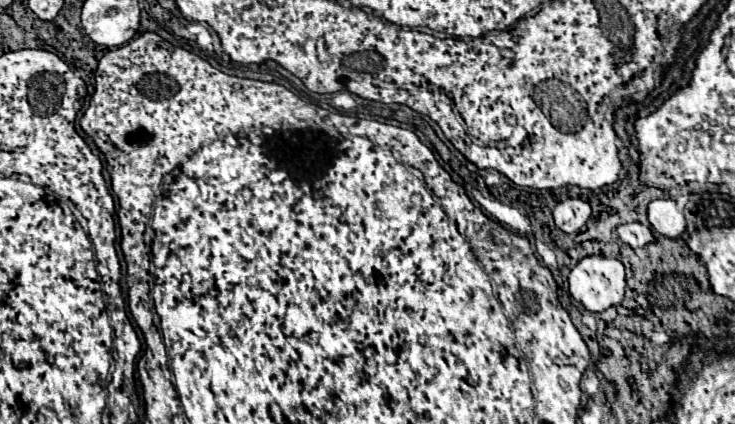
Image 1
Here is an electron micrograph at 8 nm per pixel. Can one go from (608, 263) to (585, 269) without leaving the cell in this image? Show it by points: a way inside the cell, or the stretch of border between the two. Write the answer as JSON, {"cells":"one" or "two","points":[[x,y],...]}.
{"cells":"one","points":[[596,266]]}

